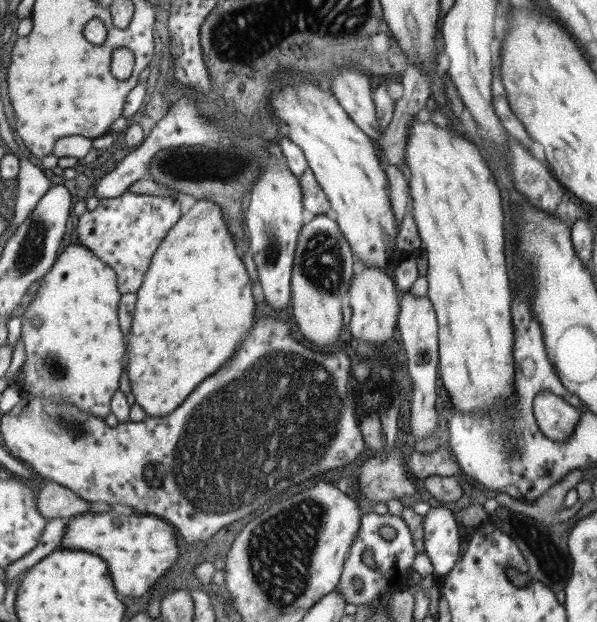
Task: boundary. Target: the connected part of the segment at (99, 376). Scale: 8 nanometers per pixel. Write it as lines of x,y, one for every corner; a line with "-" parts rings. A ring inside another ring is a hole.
71,243
63,249
63,252
56,257
49,272
41,279
40,287
29,303
25,313
22,315
22,329
20,331
20,339
23,340
25,348
25,361
16,378
16,384
24,391
25,396
33,399
42,399
43,397
54,397
58,403
68,403
76,405
78,409
85,413
90,413
95,417
106,418
110,413
110,401
113,394
119,391
119,377
123,375
123,355
126,352
126,341
123,331
119,326
119,318
117,317
119,300
122,293
118,290
116,274
110,265
107,265
99,256
96,256
87,246
83,244

